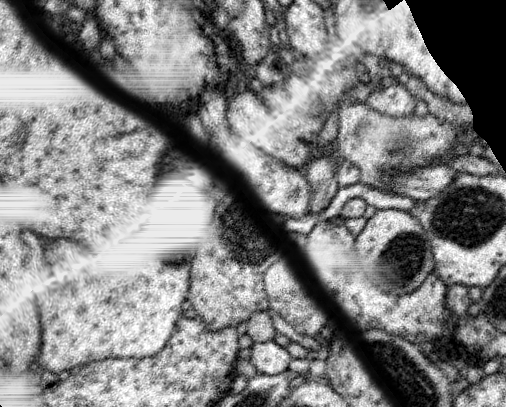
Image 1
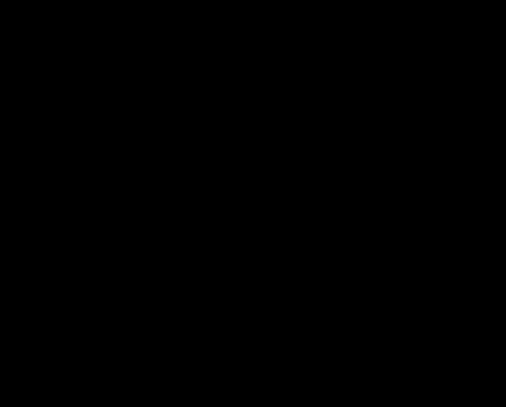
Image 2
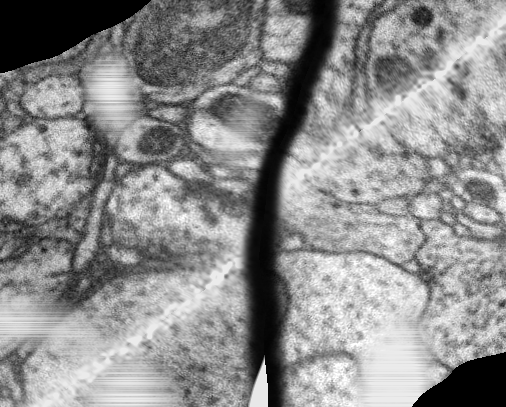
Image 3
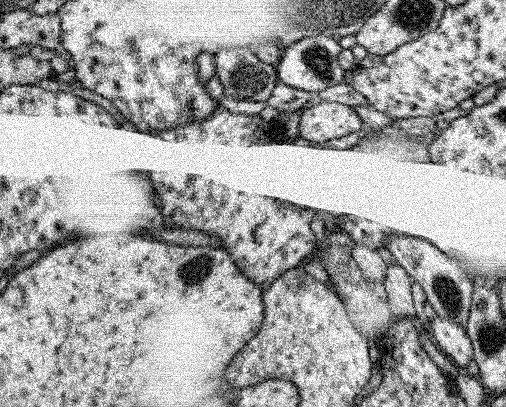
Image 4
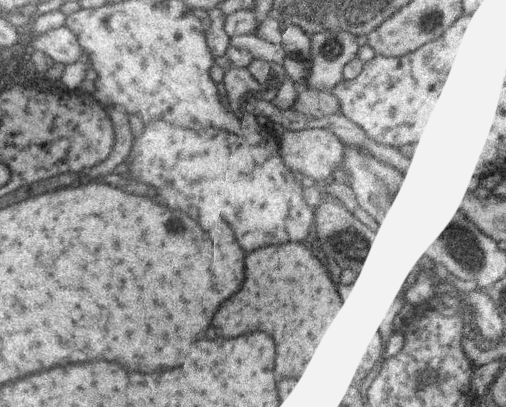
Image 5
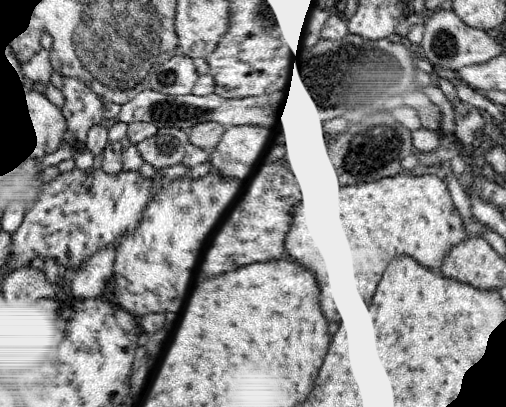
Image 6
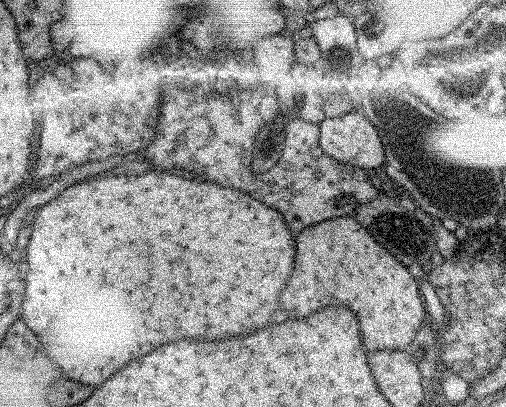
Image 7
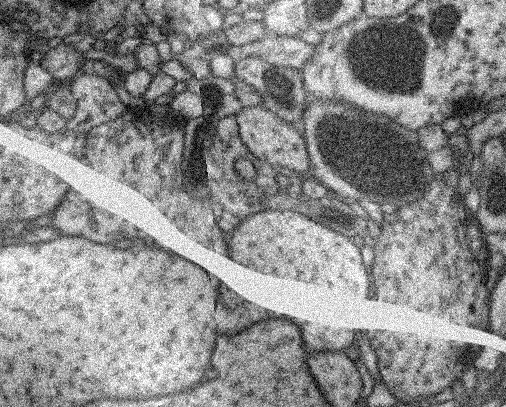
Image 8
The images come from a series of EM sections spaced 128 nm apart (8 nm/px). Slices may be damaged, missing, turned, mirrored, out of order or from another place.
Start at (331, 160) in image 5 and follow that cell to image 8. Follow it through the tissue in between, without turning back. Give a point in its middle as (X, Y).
(261, 133)

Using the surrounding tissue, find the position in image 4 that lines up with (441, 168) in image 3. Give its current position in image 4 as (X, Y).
(442, 268)

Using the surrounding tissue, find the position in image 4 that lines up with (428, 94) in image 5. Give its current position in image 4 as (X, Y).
(426, 78)

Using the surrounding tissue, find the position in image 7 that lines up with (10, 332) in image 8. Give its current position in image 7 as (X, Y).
(75, 268)

